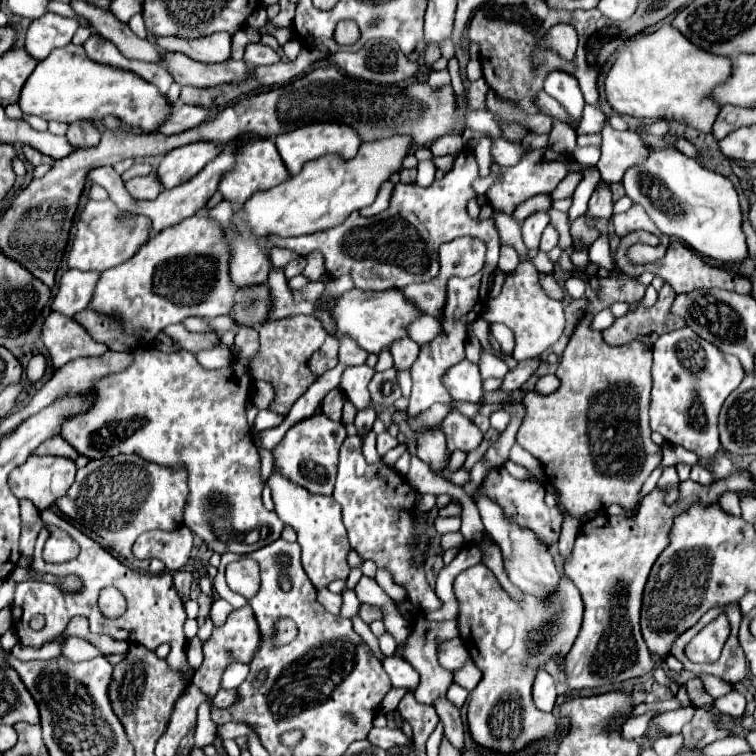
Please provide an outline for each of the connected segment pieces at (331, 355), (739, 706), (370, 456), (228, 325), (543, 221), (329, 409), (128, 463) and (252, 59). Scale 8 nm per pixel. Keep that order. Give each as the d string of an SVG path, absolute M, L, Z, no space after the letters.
M327 336L325 344L313 354L313 358L307 362L307 366L311 368L311 372L315 376L321 376L327 370L330 370L337 366L338 352L340 342L334 336Z
M733 690L733 694L727 694L723 698L717 698L715 700L715 708L721 714L729 714L729 716L741 718L745 714L745 698L737 690Z
M371 430L371 432L367 434L367 438L365 438L365 444L363 444L363 454L365 454L367 462L371 462L371 464L379 460L379 454L377 454L377 450L375 450L375 438L377 438L377 434Z
M217 316L217 318L211 318L211 320L207 318L205 322L217 332L225 332L225 330L233 328L233 318L229 318L229 316Z
M535 212L523 222L523 242L527 250L539 250L539 240L547 224L549 224L547 212Z
M335 388L335 390L329 392L329 396L323 398L323 408L321 408L321 412L323 412L327 418L339 420L339 418L341 418L341 408L343 408L343 404L345 404L345 394L343 394L339 388Z
M119 454L119 456L111 456L111 458L101 458L101 460L89 460L87 466L77 470L77 478L71 486L71 490L59 498L55 504L57 508L71 520L81 522L85 528L93 530L95 534L99 534L105 544L115 550L117 554L121 554L127 564L133 570L143 570L143 572L163 572L165 564L157 558L149 558L149 560L137 560L131 552L133 542L147 530L175 530L183 524L183 506L189 494L189 486L187 486L187 474L185 470L171 470L167 466L159 466L155 462L147 462L137 456L137 454Z
M257 42L257 44L249 44L247 46L247 50L245 50L245 62L251 68L255 68L255 66L279 64L281 62L281 56L271 46L265 46L265 44Z

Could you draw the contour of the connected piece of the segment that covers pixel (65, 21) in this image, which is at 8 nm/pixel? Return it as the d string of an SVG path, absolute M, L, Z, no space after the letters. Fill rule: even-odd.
M45 14L43 18L31 22L31 26L25 32L25 52L35 58L35 60L43 60L49 56L51 50L67 46L75 34L75 30L79 28L77 20L71 18L63 18L59 14Z

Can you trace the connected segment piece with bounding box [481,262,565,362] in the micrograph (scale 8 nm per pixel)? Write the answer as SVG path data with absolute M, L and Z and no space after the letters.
M519 262L519 266L507 274L501 294L489 300L481 314L481 318L485 318L487 322L501 322L513 330L515 350L511 356L517 362L527 360L531 356L541 356L561 338L563 328L565 328L563 304L549 298L543 292L539 280L541 280L541 272L533 266L533 262Z

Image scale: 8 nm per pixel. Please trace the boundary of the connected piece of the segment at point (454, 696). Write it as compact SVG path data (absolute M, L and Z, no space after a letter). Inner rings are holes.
M453 684L451 690L447 692L447 698L449 698L449 702L451 702L453 706L463 708L463 704L465 704L465 700L467 700L467 690L463 690L459 684Z

